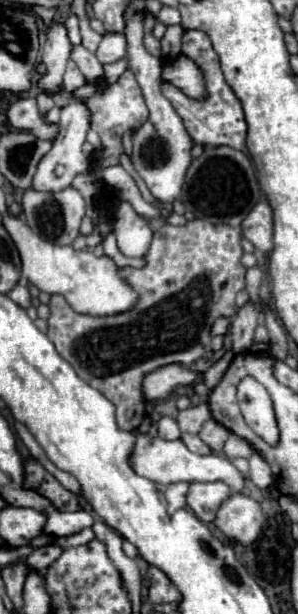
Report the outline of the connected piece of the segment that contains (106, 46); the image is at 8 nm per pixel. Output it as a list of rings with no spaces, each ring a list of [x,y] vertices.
[[[107,33],[103,37],[103,41],[99,43],[99,49],[97,49],[95,55],[103,65],[115,63],[121,57],[125,57],[127,55],[127,37],[125,37],[125,33]]]

